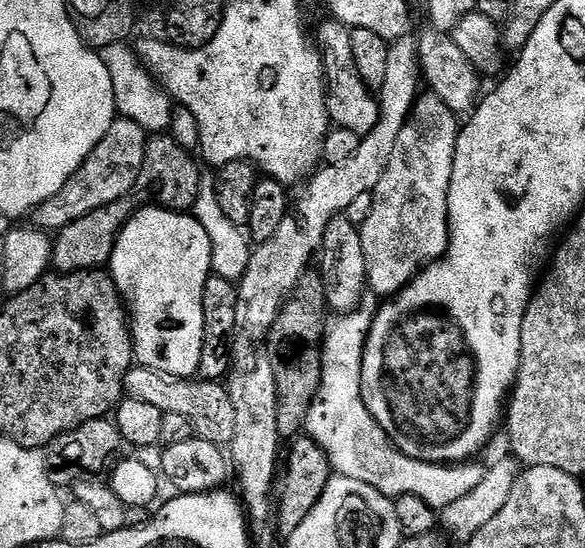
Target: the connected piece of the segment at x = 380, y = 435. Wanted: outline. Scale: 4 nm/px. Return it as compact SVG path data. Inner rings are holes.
M373 298L362 300L357 311L338 315L329 320L322 341L322 383L311 402L304 431L309 438L322 446L328 457L333 474L352 477L352 481L364 481L388 498L397 500L402 495L418 497L430 507L441 509L452 505L484 481L487 468L478 461L464 463L425 463L408 457L401 451L384 429L368 413L368 405L362 400L362 362L366 338L374 324L376 303Z

